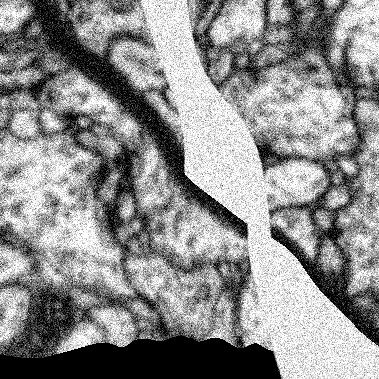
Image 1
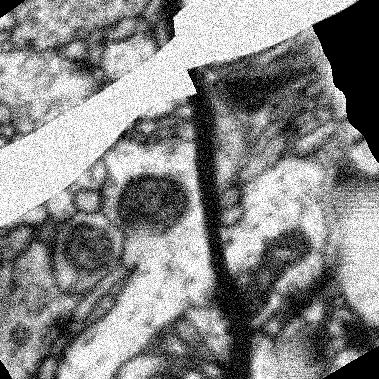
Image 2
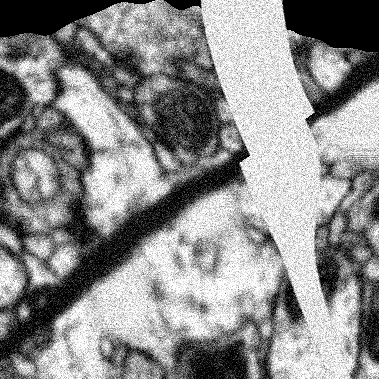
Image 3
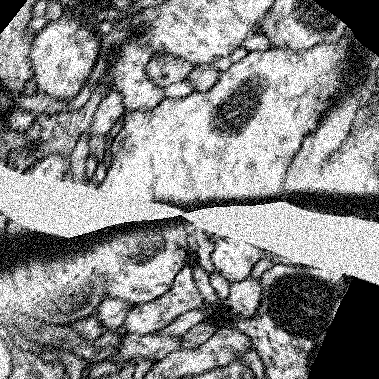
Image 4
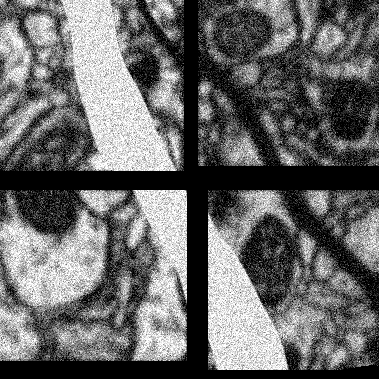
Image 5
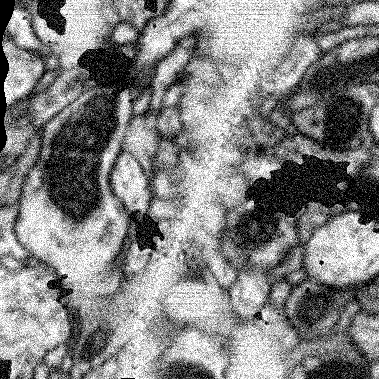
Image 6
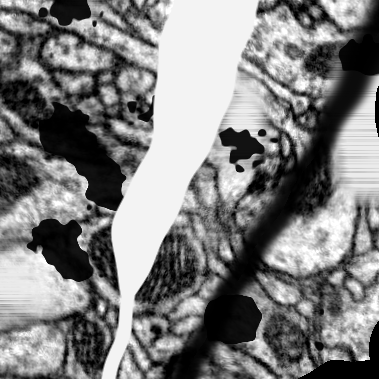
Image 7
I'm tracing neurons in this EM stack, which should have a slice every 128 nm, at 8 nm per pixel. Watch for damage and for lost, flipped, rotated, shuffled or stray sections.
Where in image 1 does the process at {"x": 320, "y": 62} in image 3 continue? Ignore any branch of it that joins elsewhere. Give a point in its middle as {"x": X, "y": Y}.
{"x": 238, "y": 23}

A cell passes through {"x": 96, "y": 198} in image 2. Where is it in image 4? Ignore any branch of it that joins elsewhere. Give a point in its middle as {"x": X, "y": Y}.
{"x": 113, "y": 311}

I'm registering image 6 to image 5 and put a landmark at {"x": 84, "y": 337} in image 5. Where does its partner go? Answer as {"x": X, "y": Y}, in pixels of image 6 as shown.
{"x": 95, "y": 329}

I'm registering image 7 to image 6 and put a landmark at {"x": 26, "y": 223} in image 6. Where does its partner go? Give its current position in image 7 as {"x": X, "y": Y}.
{"x": 346, "y": 242}

